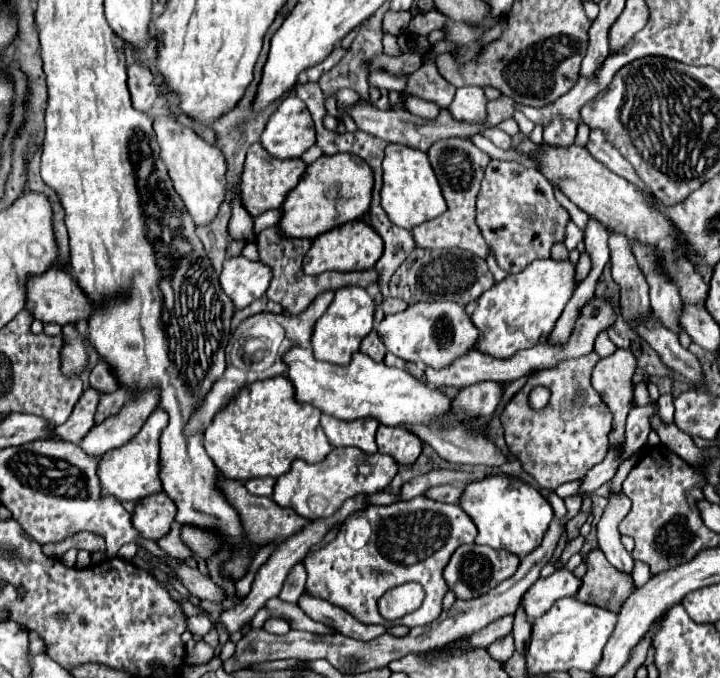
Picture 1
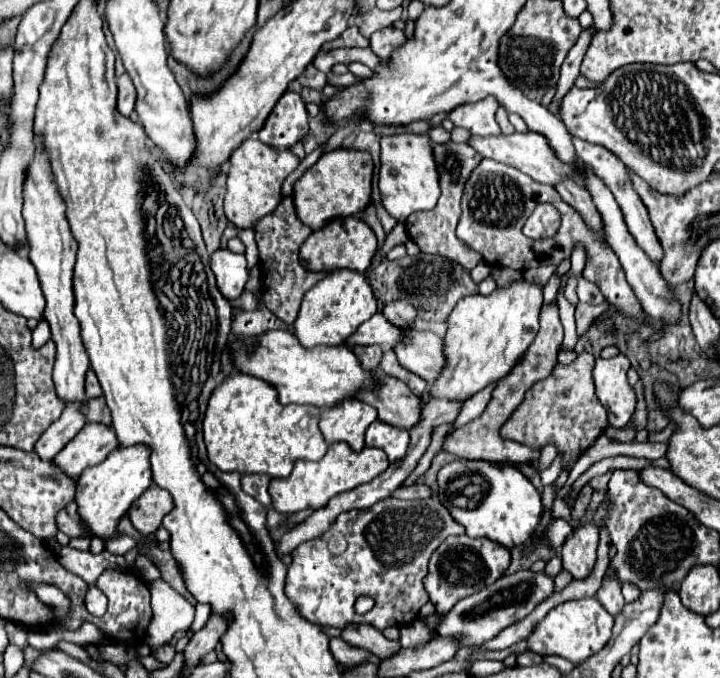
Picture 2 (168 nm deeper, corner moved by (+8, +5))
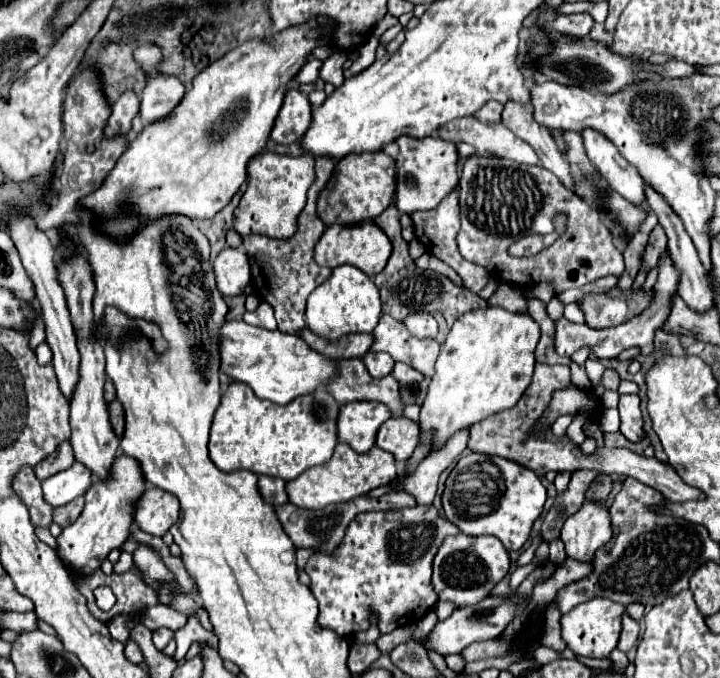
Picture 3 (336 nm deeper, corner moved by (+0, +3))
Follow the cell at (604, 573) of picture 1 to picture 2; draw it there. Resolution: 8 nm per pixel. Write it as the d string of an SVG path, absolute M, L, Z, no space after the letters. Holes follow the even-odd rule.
M588 521L578 525L572 535L564 541L560 557L564 561L564 569L572 573L574 579L584 579L590 575L596 563L596 547L598 547L598 527Z

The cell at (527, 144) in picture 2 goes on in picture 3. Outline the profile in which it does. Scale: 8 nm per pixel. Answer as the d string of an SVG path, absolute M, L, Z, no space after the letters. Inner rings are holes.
M462 117L454 119L438 129L438 137L452 141L452 143L468 143L476 149L478 155L494 155L494 157L504 157L512 159L516 163L524 165L538 165L538 155L526 141L510 133L502 123L496 125L486 125L480 123L474 117Z

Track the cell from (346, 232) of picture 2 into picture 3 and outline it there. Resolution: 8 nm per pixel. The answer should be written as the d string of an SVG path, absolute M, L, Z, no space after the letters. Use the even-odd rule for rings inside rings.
M364 221L364 223L356 223L356 225L330 225L322 233L320 241L316 243L314 261L318 265L330 267L330 269L348 263L348 265L358 267L366 275L374 277L386 267L390 253L392 253L392 245L390 245L390 239L386 237L386 233L374 221Z

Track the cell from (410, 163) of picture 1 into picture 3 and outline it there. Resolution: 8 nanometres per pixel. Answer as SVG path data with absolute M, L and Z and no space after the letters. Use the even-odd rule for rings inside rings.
M398 137L396 141L400 145L400 153L396 157L396 209L400 213L416 213L416 211L428 211L434 209L456 185L458 185L458 153L456 145L450 141L444 141L440 137Z

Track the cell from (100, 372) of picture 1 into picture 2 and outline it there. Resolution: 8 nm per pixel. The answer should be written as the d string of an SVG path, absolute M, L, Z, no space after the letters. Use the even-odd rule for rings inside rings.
M90 369L88 375L86 375L86 399L92 399L92 397L100 397L102 395L102 387L96 379L96 373Z

